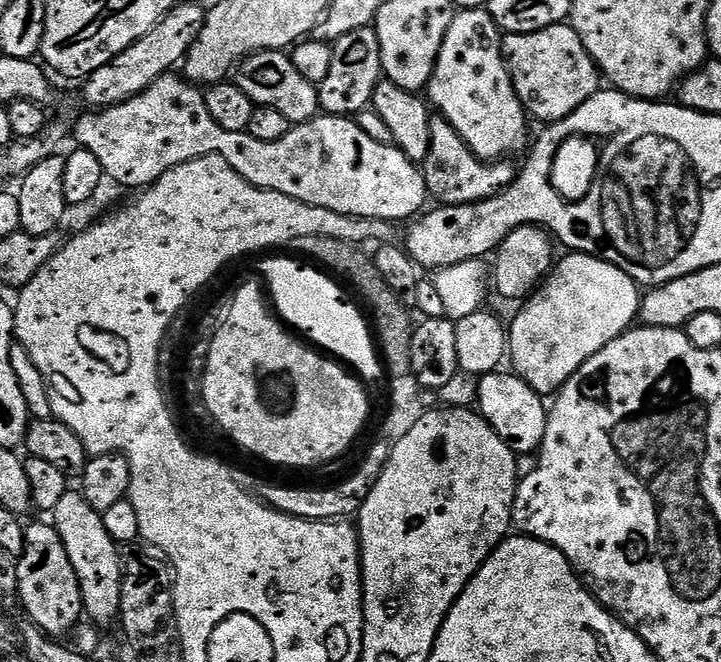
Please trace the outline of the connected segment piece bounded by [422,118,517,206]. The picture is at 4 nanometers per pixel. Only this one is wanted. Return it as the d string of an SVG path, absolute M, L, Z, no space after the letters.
M436 118L432 121L432 145L428 156L422 161L422 171L425 178L425 186L428 188L428 196L440 206L450 204L473 204L494 198L503 192L516 178L517 169L511 168L508 162L485 162L479 160L473 152L468 149L464 139L456 133L456 129L443 118Z

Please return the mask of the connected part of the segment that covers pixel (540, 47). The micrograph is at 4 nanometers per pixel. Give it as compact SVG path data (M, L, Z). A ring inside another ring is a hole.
M571 23L555 24L537 32L505 35L502 51L518 98L533 117L536 115L543 122L565 120L582 102L601 91L601 73Z

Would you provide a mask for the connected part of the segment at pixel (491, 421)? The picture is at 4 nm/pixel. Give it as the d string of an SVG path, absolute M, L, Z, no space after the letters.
M497 370L479 377L480 389L476 395L479 415L499 434L513 453L535 453L544 441L549 409L545 397L535 392L521 376L511 371Z

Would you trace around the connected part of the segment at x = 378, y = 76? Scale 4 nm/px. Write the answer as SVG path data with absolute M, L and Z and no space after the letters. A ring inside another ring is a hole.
M375 27L350 30L332 44L332 62L330 74L318 85L320 107L329 116L355 117L355 112L367 109L372 102L374 90L382 79L382 58L380 43Z

